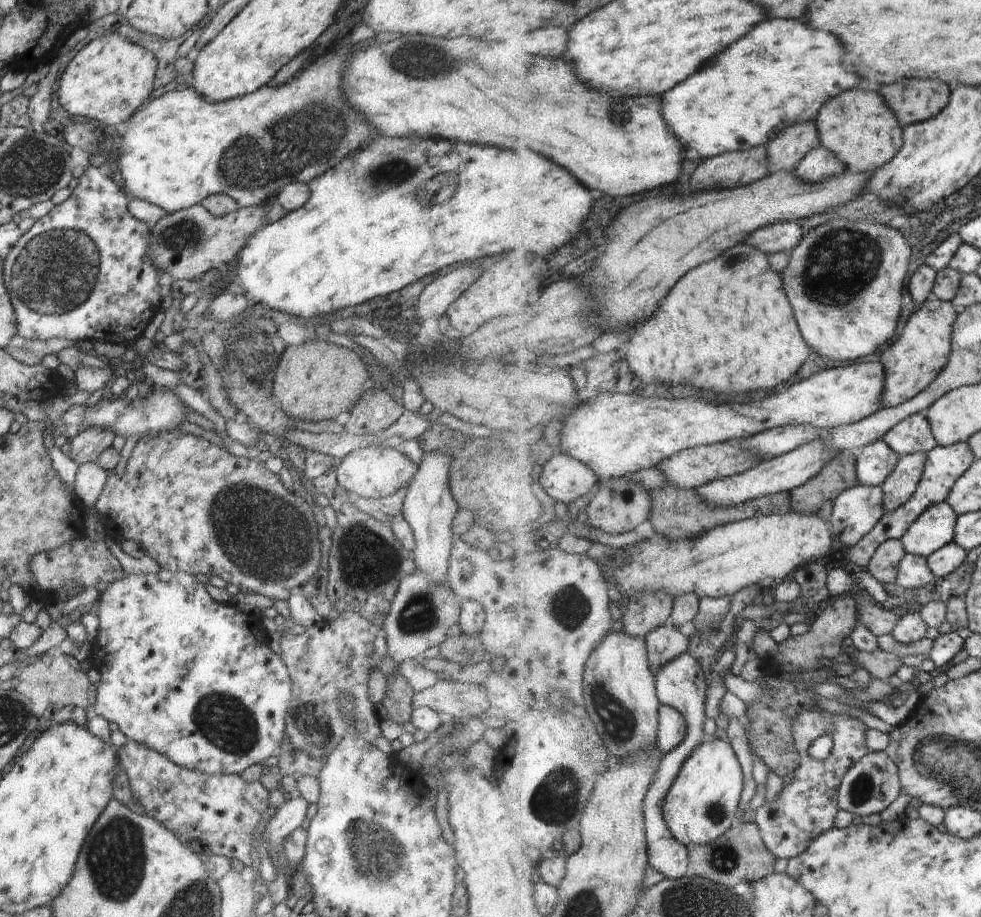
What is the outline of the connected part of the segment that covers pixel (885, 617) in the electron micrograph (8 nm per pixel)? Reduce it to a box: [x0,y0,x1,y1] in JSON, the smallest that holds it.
[854,592,900,637]

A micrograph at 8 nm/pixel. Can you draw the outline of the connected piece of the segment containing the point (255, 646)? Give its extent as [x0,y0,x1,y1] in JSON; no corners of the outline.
[90,569,292,774]

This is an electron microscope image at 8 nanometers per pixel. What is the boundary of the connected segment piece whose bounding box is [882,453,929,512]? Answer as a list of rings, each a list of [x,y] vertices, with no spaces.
[[[912,453],[901,457],[897,470],[885,482],[885,506],[888,511],[900,509],[918,492],[925,476],[929,453]]]

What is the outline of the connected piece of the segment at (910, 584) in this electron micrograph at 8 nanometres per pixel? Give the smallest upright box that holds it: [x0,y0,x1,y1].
[898,553,937,589]

